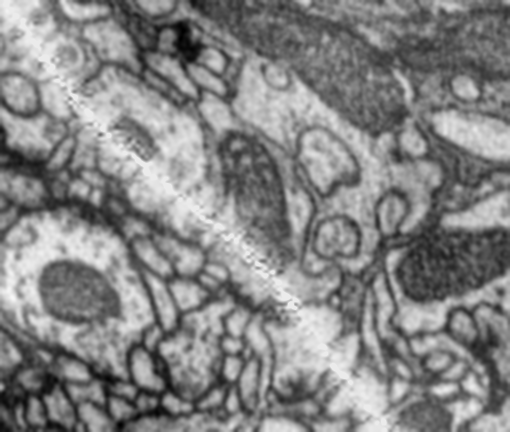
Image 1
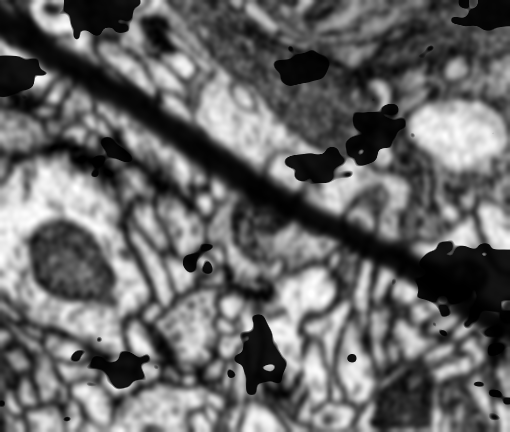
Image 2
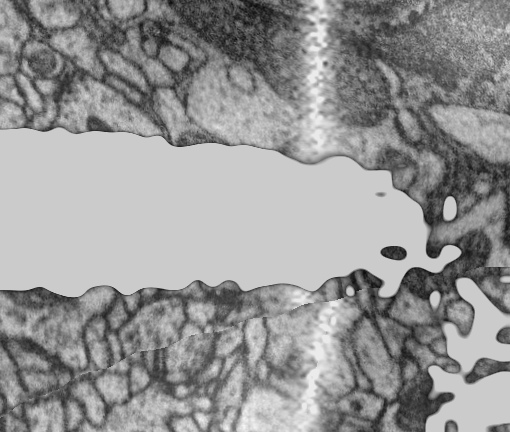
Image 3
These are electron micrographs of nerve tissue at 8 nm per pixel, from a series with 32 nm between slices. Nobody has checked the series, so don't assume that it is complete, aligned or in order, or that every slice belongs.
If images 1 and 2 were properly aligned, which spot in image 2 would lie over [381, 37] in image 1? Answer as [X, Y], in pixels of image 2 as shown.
[355, 57]

